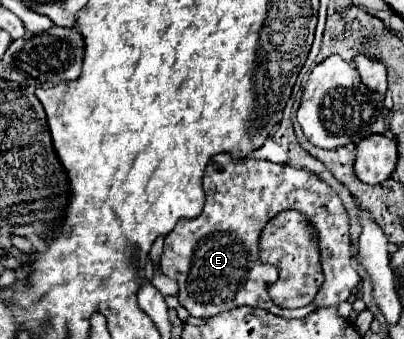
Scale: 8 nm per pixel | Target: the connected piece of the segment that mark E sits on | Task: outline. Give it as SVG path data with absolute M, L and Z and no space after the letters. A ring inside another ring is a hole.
M217 154L205 168L203 190L203 212L197 218L181 218L173 232L167 234L161 254L161 272L179 284L179 304L185 306L193 318L209 318L243 304L265 308L285 318L303 318L315 308L337 306L347 300L351 290L359 284L361 278L351 266L347 212L335 192L315 174L269 160L233 160L231 154ZM283 210L305 214L317 230L325 276L315 300L297 310L283 310L271 302L265 285L276 282L279 274L275 266L261 262L258 255L261 226Z

